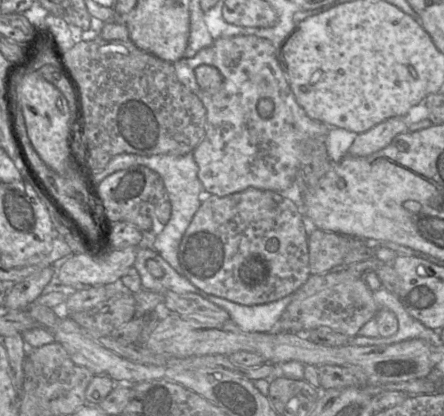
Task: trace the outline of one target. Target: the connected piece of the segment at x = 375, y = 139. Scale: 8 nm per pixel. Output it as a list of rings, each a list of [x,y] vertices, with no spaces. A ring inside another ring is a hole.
[[[403,117],[389,118],[370,130],[358,134],[349,148],[348,155],[352,157],[369,156],[388,146],[397,135],[407,131],[408,126]]]

